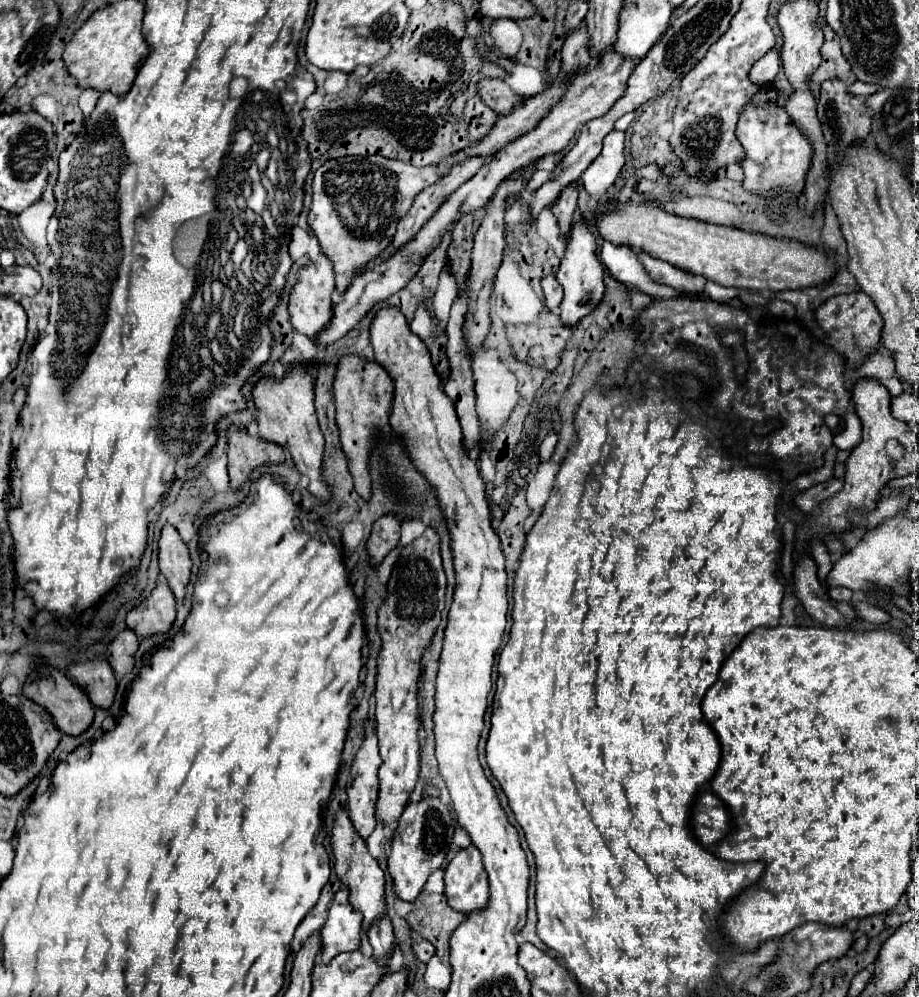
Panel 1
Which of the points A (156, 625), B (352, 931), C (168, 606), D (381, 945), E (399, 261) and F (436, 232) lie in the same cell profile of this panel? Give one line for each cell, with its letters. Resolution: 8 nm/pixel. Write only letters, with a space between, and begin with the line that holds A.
A C
B
D
E F

